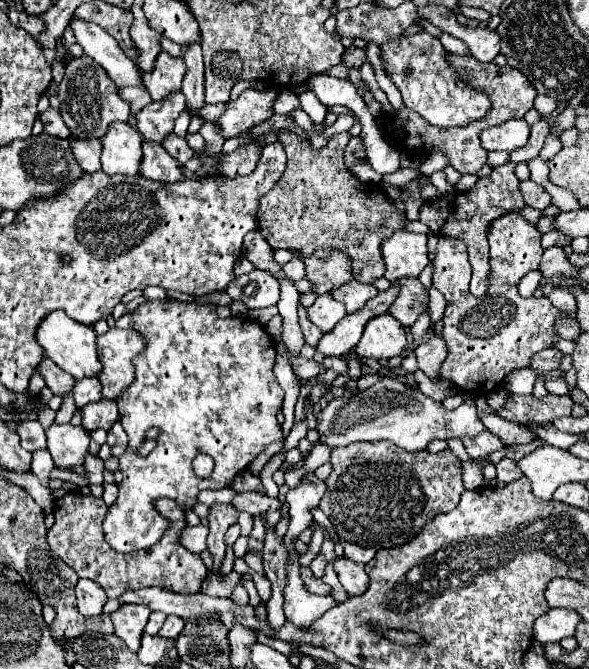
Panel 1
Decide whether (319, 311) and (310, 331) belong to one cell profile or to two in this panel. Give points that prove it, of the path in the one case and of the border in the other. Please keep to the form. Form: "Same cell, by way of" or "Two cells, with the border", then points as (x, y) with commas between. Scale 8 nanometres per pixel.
Two cells, with the border (306, 309), (309, 319), (324, 334)

